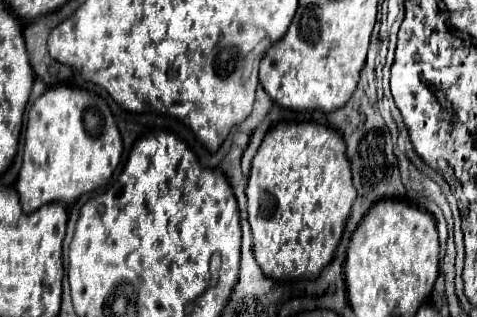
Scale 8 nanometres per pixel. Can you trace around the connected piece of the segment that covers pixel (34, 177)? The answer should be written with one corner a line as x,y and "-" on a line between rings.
49,87
33,103
27,119
23,165
17,177
23,211
33,213
51,201
75,203
83,193
103,187
119,165
121,151
119,129
103,99
75,87

